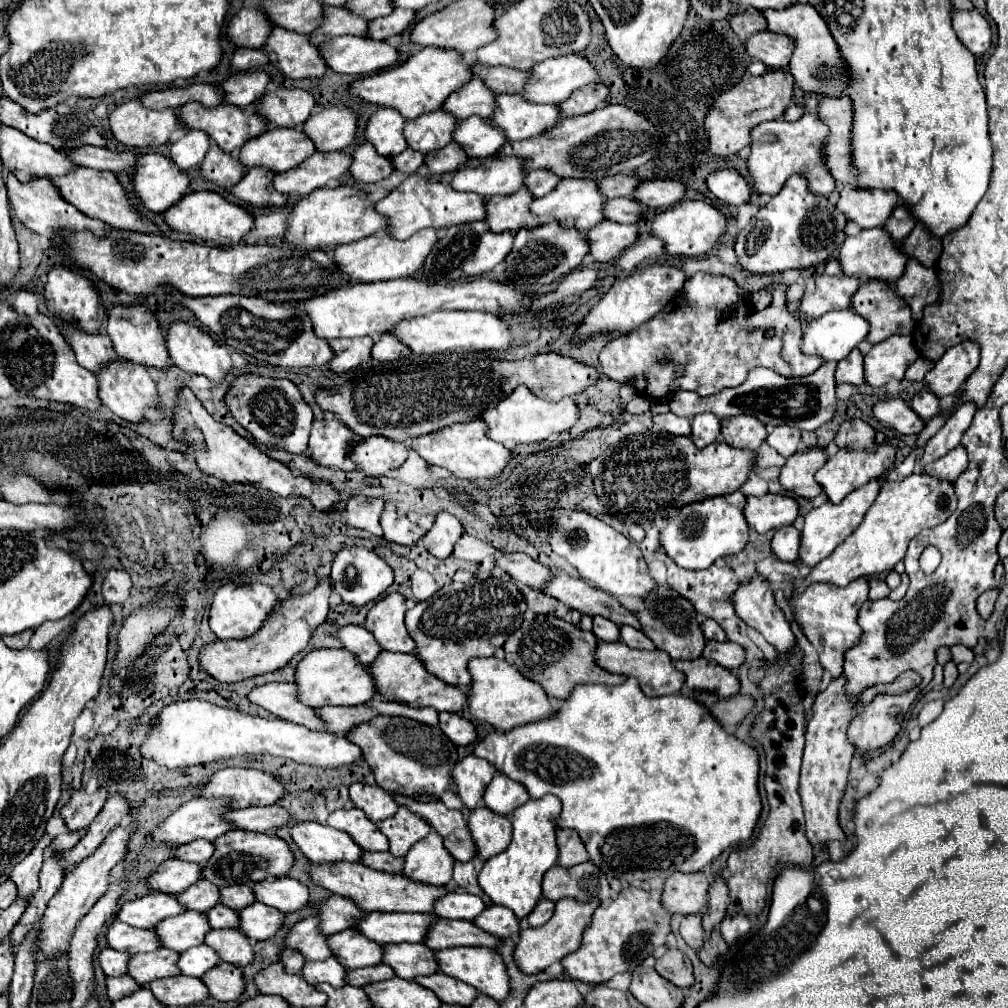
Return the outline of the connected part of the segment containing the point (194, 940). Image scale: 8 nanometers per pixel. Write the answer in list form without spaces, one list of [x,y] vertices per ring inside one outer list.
[[[188,910],[180,916],[164,920],[164,924],[158,924],[154,930],[164,948],[168,946],[176,952],[184,952],[192,946],[204,944],[204,938],[212,930],[212,926],[208,924],[208,916],[204,912]]]

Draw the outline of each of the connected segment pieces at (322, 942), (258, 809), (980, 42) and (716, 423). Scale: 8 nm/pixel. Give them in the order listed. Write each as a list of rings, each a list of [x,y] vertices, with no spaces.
[[[310,916],[300,920],[292,932],[286,938],[288,948],[296,948],[304,952],[304,958],[308,960],[326,960],[332,956],[332,950],[328,946],[328,936],[324,936],[318,928],[320,918]]]
[[[274,804],[274,806],[248,806],[248,808],[232,810],[224,814],[224,818],[242,830],[276,834],[278,828],[282,828],[292,820],[292,814],[288,808]]]
[[[954,10],[952,26],[962,44],[976,56],[986,54],[992,44],[992,30],[978,10]]]
[[[704,412],[694,416],[692,420],[692,440],[698,448],[704,444],[716,442],[720,436],[720,418],[716,418],[712,412]]]

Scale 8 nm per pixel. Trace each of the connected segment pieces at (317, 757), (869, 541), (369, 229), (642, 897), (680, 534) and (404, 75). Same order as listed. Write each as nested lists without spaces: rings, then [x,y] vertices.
[[[184,700],[166,706],[158,714],[150,736],[142,742],[142,752],[166,768],[206,764],[242,754],[272,754],[322,768],[342,768],[362,760],[362,750],[342,734],[314,732],[300,724],[242,714],[202,700]]]
[[[910,474],[900,482],[884,484],[858,530],[852,532],[852,536],[848,536],[848,540],[844,540],[844,544],[840,544],[840,548],[832,552],[832,556],[812,568],[804,584],[798,586],[798,592],[804,590],[810,582],[830,582],[836,586],[846,586],[854,578],[892,570],[894,564],[904,558],[908,542],[916,536],[916,532],[942,524],[956,510],[956,504],[958,500],[954,484],[936,476]]]
[[[352,186],[318,188],[316,192],[308,194],[294,206],[284,238],[286,242],[292,242],[294,246],[304,250],[324,248],[324,246],[334,250],[344,242],[354,242],[354,240],[372,236],[380,230],[386,230],[388,224],[390,224],[388,218],[376,212],[374,202],[368,198],[366,192]]]
[[[622,888],[616,900],[608,906],[596,908],[590,928],[586,928],[582,946],[562,960],[566,974],[574,980],[588,984],[604,984],[614,974],[634,970],[646,956],[666,944],[672,922],[672,914],[660,902],[662,890],[642,890],[642,888]]]
[[[740,490],[684,506],[682,510],[678,510],[676,518],[670,520],[668,528],[664,528],[660,534],[660,542],[666,554],[682,568],[704,570],[716,558],[740,552],[748,542],[748,522],[744,516],[744,506],[746,496]]]
[[[426,46],[420,52],[412,54],[406,62],[402,62],[396,68],[382,70],[378,74],[366,76],[364,80],[358,80],[350,86],[350,92],[366,102],[378,104],[378,106],[390,106],[402,112],[408,120],[418,118],[420,114],[440,110],[444,106],[444,100],[456,92],[456,88],[462,88],[472,80],[472,64],[466,64],[462,54],[452,48],[434,48]]]

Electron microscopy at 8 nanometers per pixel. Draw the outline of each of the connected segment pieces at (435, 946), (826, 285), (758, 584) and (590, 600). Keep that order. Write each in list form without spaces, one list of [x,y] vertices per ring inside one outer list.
[[[440,918],[436,922],[436,928],[432,928],[432,932],[428,932],[428,940],[424,940],[424,942],[432,950],[448,950],[448,948],[456,948],[456,946],[496,948],[500,944],[500,938],[484,932],[474,922]]]
[[[816,276],[816,290],[804,294],[800,304],[800,316],[820,318],[830,310],[848,310],[852,306],[852,296],[860,288],[860,278],[856,276]]]
[[[762,576],[750,584],[742,584],[732,596],[736,614],[754,630],[758,630],[780,654],[790,654],[796,648],[796,636],[774,602],[774,594]]]
[[[554,570],[552,578],[542,586],[542,592],[568,604],[568,608],[578,610],[588,616],[604,616],[618,626],[630,624],[634,628],[640,628],[640,622],[632,612],[628,612],[614,596],[600,592],[592,586],[588,586],[580,578],[570,578],[564,572]]]

